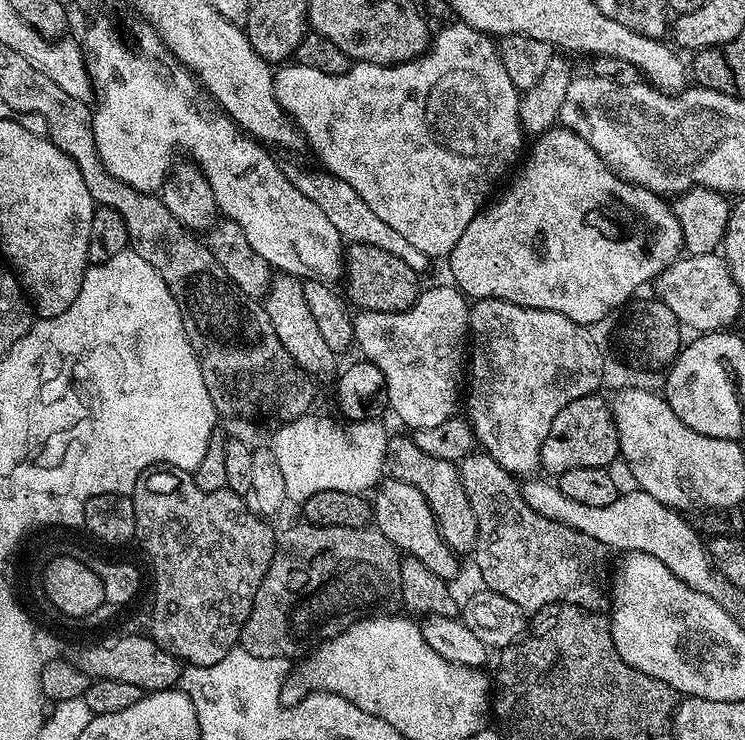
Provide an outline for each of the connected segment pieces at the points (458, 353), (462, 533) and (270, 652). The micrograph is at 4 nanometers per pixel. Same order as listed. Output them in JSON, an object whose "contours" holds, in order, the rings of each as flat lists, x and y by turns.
{"contours":[[[449,284,423,289,412,309,396,312,392,336,374,336,373,364,384,376,388,408,407,427,405,429,433,428,457,415,470,325,469,299]],[[408,434,393,435,388,445,392,447,392,460,396,460,396,475,392,479,410,482,410,486,422,490,430,510,436,515,436,523,440,526,442,538,448,536,446,543,453,552,471,553,476,547,478,538,478,518,474,518,474,506,470,506,470,498,466,498,459,467,450,461,443,461,442,458,434,458,426,454,415,445,411,435]],[[299,522,293,528,281,531,276,538,276,549,274,558,254,594,254,602,250,614,240,631,238,641,239,647,246,649,250,654,258,658,293,658,292,656,303,657,312,651,318,644,326,640,332,640,338,634,342,634,351,624,357,624,359,620,367,620,369,616,377,614,392,614,404,603,404,591,402,590,402,559,401,553,382,535,375,527,367,528,347,528,346,526,318,526,307,522]]]}

